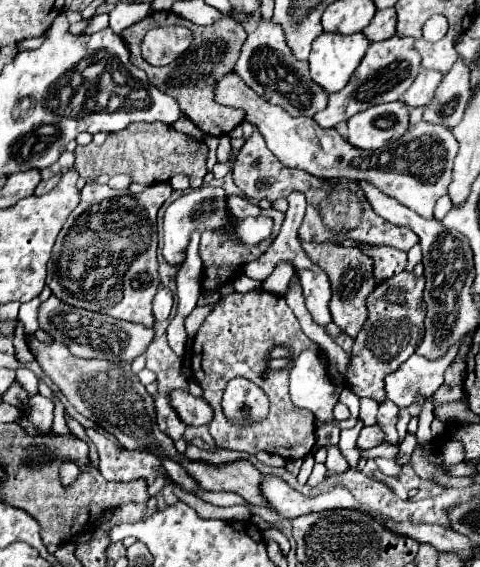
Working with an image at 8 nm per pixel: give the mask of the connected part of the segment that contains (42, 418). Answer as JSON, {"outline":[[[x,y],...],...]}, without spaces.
{"outline":[[[38,393],[29,399],[24,414],[37,429],[48,432],[53,424],[53,411],[53,401]]]}

